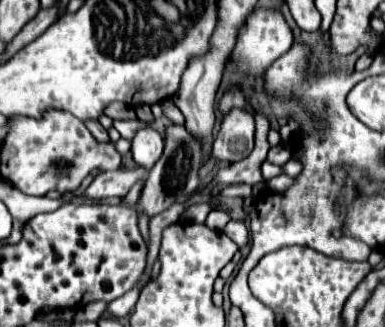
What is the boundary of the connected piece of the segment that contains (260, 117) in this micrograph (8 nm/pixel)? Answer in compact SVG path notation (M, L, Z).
M256 113L254 115L256 119L256 143L254 143L254 149L248 157L236 161L236 163L230 163L226 167L222 167L212 183L220 185L234 185L234 183L246 183L246 185L256 185L256 183L262 183L262 173L260 173L260 165L266 161L266 155L268 155L268 131L270 131L270 121L264 113Z

